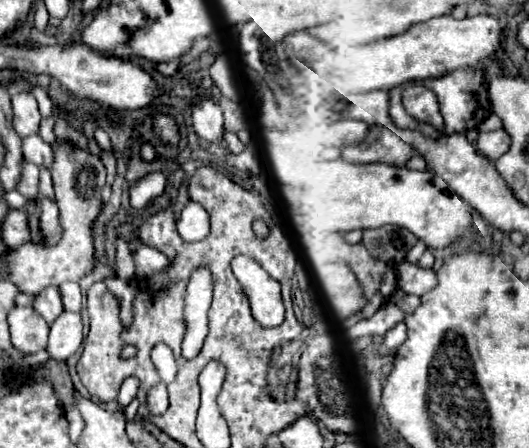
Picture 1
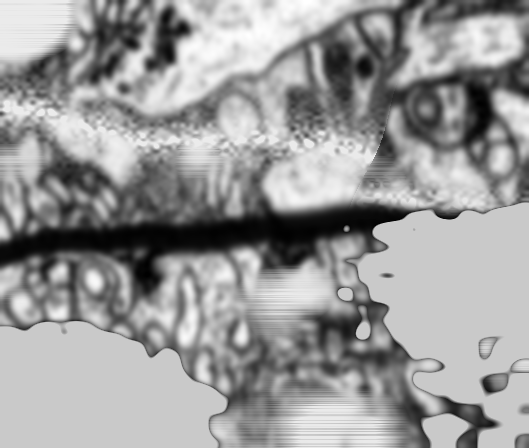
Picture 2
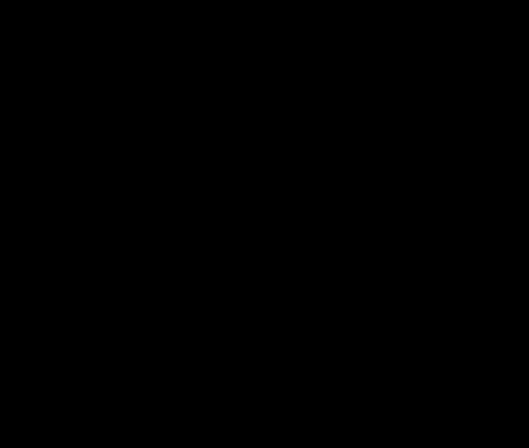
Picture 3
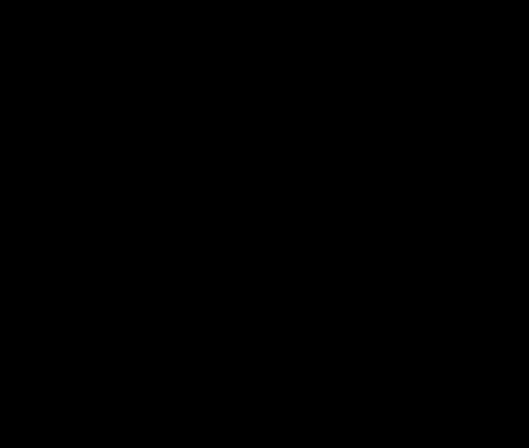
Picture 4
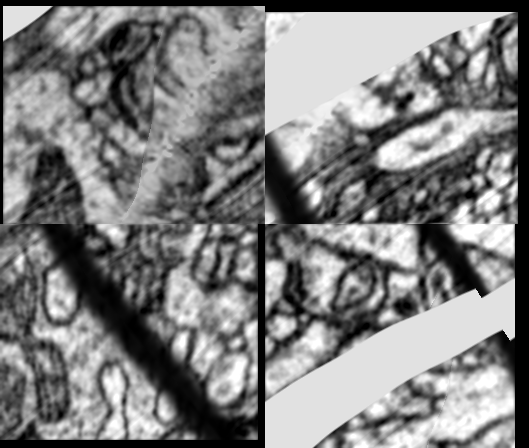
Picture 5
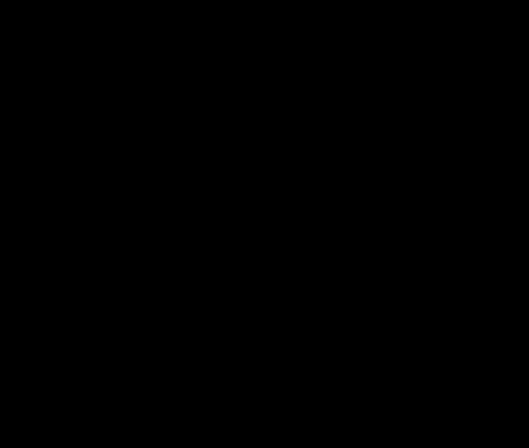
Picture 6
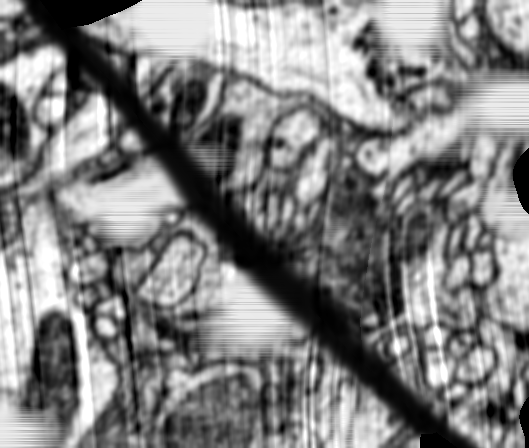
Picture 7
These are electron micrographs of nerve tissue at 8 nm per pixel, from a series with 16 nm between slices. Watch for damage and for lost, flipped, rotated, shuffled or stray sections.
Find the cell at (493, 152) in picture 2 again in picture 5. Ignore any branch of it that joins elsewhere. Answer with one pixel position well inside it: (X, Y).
(283, 327)

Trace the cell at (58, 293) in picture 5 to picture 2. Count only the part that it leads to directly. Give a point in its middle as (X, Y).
(250, 268)

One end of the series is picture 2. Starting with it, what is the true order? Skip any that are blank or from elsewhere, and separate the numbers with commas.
2, 7, 1, 5

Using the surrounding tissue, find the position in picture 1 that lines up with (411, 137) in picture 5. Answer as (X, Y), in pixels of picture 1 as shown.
(116, 71)

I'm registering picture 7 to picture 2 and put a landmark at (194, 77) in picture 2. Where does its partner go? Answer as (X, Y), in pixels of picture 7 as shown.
(345, 91)

